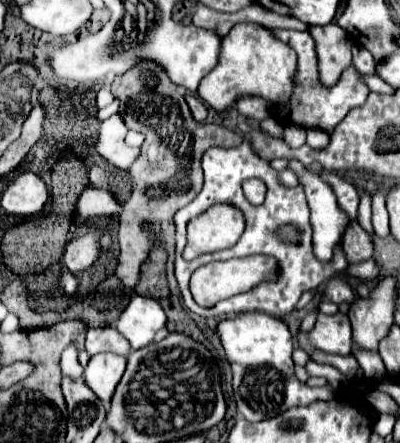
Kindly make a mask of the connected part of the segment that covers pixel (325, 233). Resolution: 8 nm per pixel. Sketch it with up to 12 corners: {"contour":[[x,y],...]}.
{"contour":[[298,159],[288,169],[304,187],[312,251],[332,261],[348,215],[340,211],[332,187]]}

